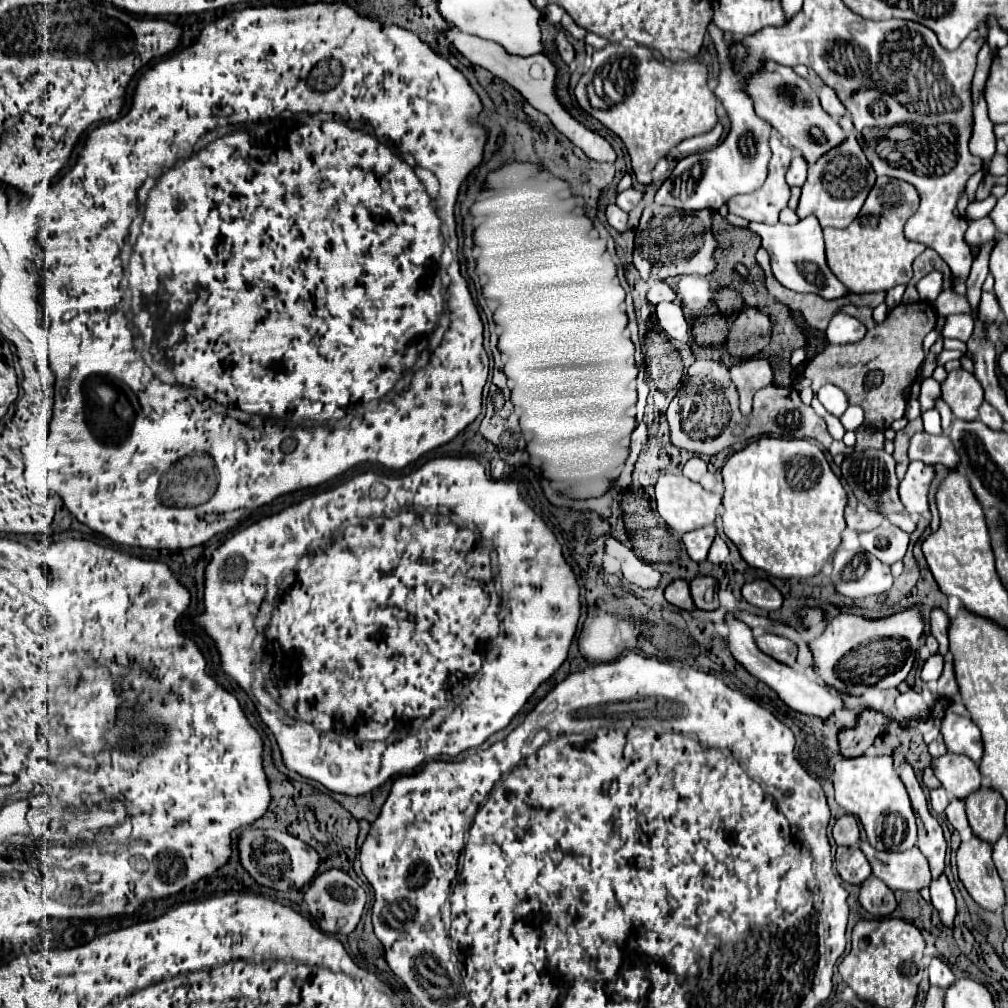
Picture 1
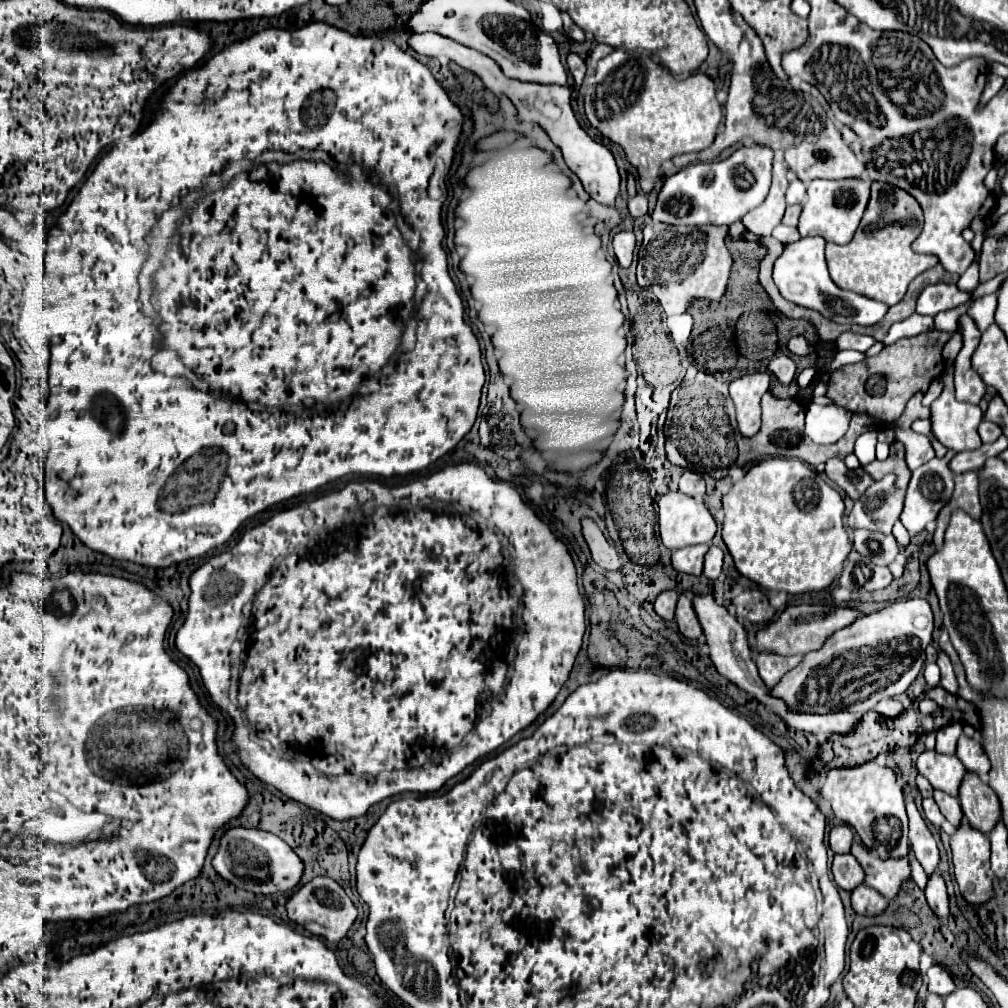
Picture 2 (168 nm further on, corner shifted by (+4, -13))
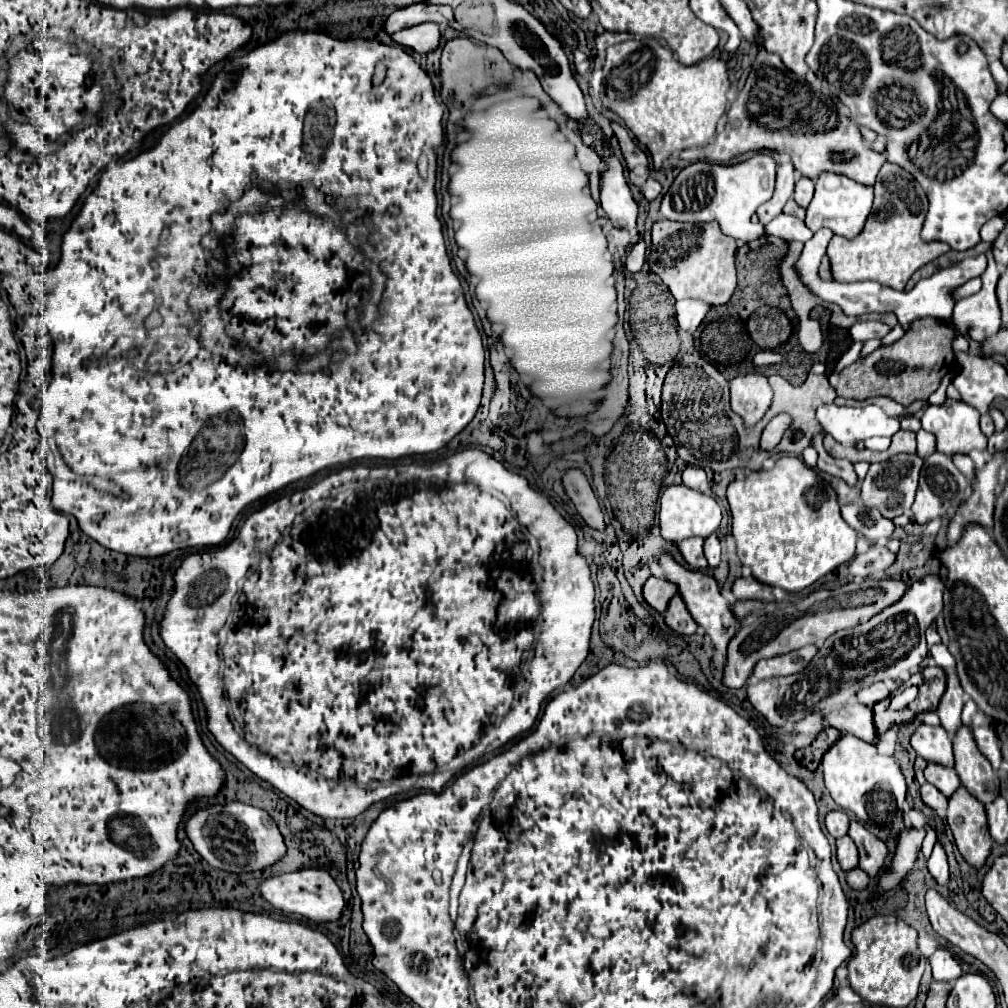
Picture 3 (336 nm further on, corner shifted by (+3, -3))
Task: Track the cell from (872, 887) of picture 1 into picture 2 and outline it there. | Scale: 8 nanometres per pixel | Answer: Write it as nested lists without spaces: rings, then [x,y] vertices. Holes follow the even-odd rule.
[[[860,884],[858,888],[852,890],[852,908],[858,914],[876,916],[886,908],[886,904],[888,904],[888,900],[882,894],[878,894],[872,888],[868,888],[866,884]]]

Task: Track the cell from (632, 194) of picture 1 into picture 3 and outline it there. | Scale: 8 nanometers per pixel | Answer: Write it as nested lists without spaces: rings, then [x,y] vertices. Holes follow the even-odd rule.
[[[649,177],[647,182],[645,182],[645,186],[643,186],[643,196],[645,196],[649,202],[653,202],[653,200],[659,196],[659,192],[661,192],[661,184]]]

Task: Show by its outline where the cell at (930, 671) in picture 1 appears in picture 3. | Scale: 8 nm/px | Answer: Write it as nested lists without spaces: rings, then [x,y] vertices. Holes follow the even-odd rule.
[[[939,644],[939,646],[933,646],[929,652],[931,652],[931,656],[933,656],[933,660],[935,660],[935,664],[939,668],[943,668],[945,672],[953,672],[955,670],[955,658],[947,650],[947,646]]]

